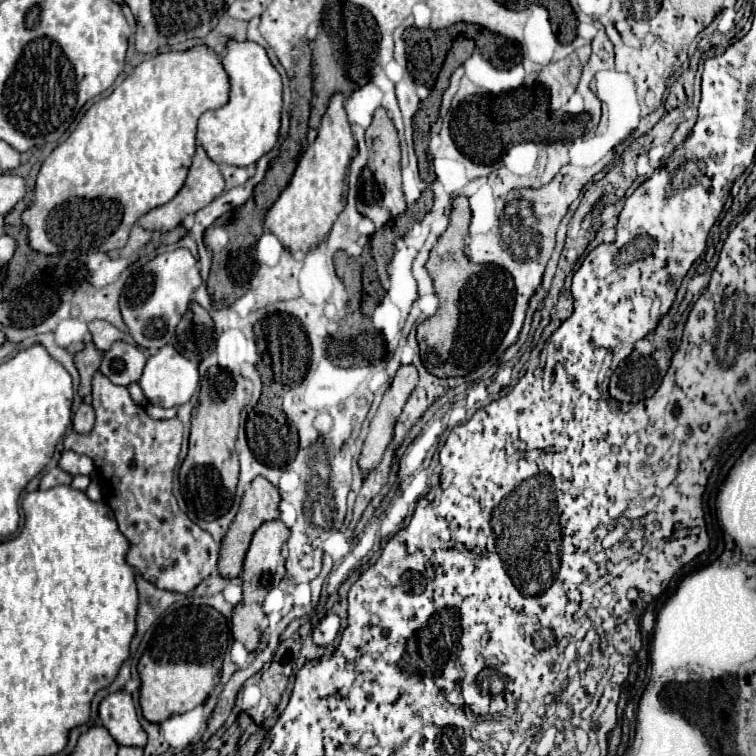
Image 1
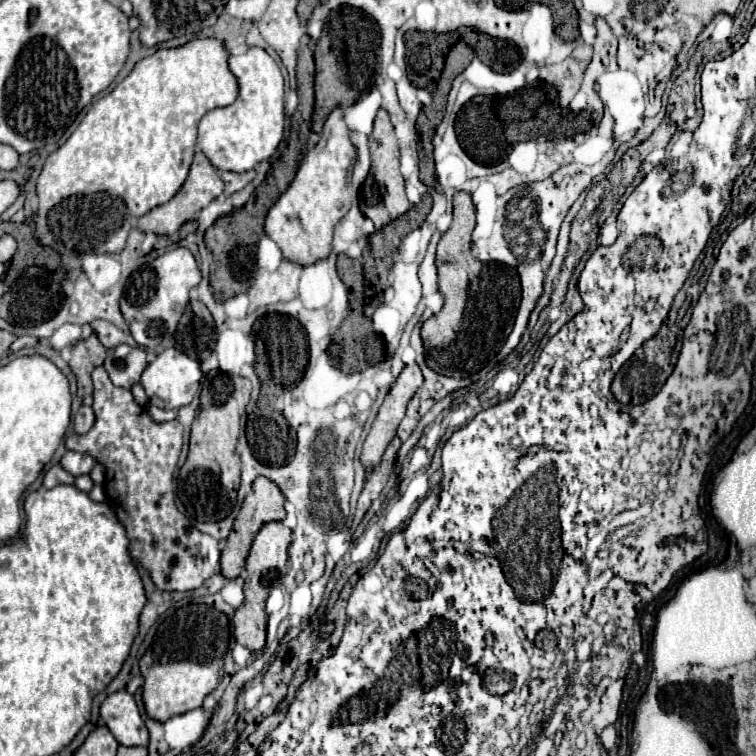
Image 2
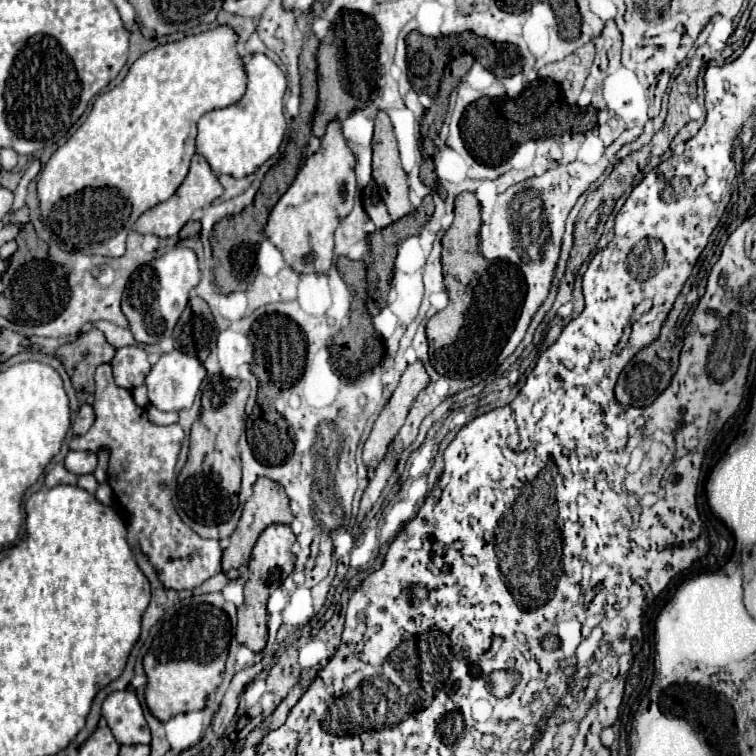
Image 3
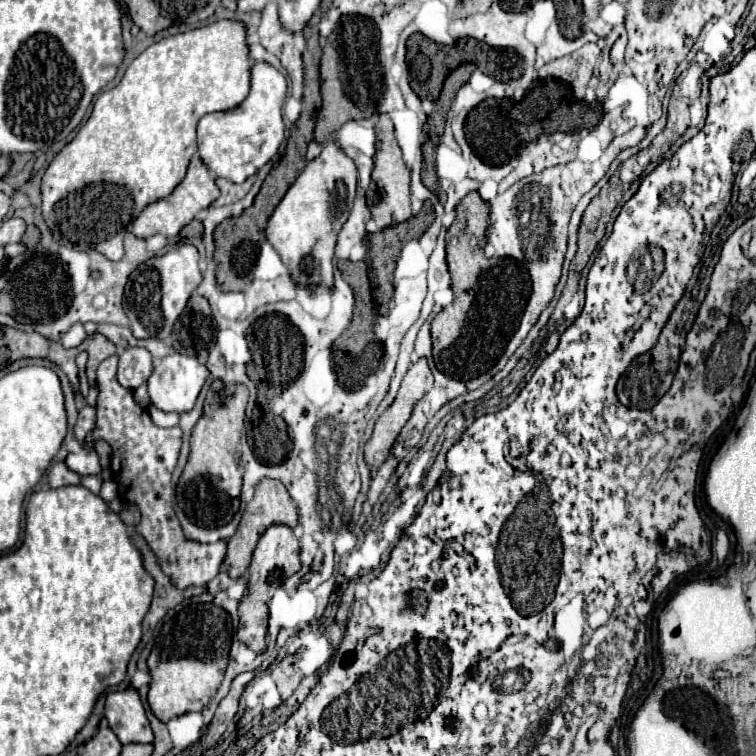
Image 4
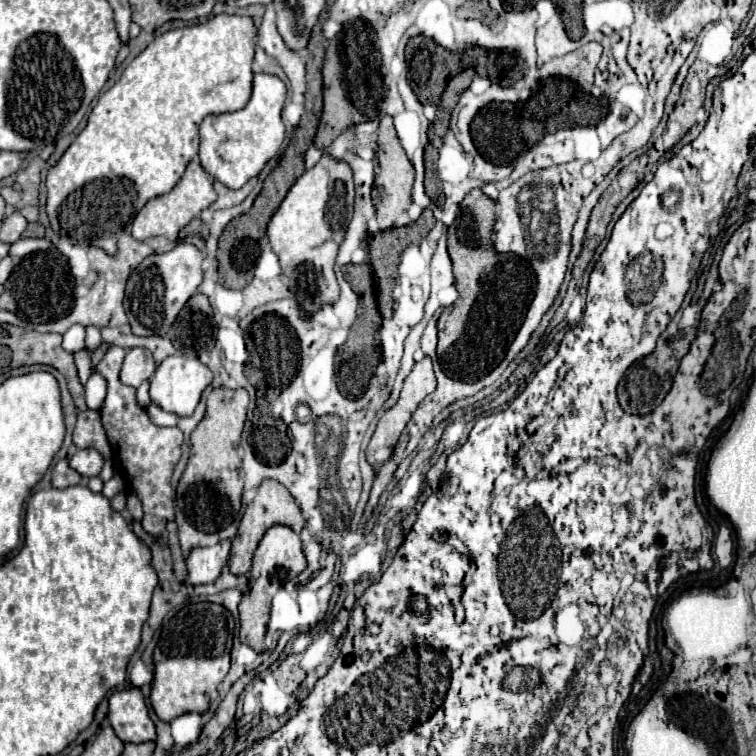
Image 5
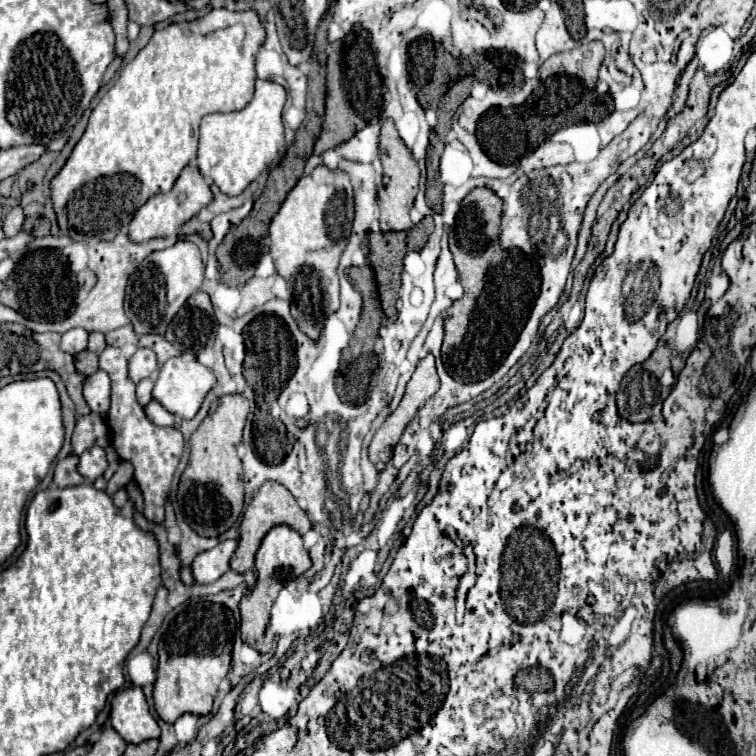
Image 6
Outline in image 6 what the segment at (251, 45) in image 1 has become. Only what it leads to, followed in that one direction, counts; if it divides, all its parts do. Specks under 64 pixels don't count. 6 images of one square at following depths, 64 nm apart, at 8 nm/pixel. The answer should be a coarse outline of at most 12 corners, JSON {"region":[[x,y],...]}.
{"region":[[286,90],[202,118],[198,168],[240,194],[280,154]]}

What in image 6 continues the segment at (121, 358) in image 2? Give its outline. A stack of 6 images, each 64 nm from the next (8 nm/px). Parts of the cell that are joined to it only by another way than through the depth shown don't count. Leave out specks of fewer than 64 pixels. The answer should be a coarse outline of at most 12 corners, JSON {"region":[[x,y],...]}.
{"region":[[138,348],[128,360],[128,378],[138,384],[156,368],[156,354]]}

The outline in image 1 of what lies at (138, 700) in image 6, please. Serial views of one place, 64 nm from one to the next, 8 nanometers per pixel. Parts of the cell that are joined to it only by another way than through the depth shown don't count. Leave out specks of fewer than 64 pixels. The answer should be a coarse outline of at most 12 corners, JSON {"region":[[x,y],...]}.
{"region":[[128,692],[108,694],[100,718],[122,746],[146,746]]}

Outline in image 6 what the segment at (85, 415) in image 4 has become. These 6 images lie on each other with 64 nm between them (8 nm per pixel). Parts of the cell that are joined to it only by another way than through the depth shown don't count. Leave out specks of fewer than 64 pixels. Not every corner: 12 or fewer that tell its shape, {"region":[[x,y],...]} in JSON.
{"region":[[100,414],[76,420],[74,454],[110,444],[106,420]]}

